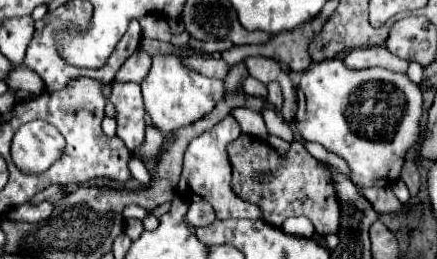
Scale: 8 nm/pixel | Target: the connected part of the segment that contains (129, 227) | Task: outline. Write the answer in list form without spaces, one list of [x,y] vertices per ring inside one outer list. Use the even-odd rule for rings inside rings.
[[[130,218],[130,220],[126,220],[126,226],[124,226],[124,232],[132,238],[132,240],[136,240],[142,232],[144,232],[144,226],[142,226],[142,222],[140,220],[136,220],[136,218]]]

